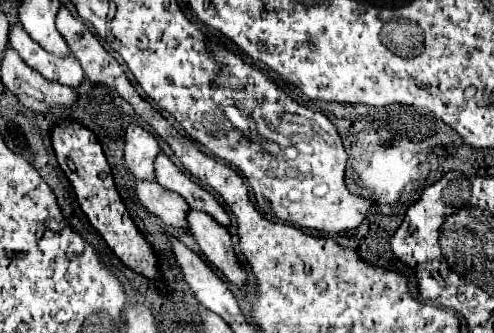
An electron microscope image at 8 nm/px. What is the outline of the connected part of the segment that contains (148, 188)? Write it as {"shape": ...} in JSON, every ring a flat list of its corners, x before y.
{"shape":[[136,181,136,193,140,203,150,213,160,217,166,225,188,231,186,213,190,211,190,207,178,193,164,189,156,181]]}

